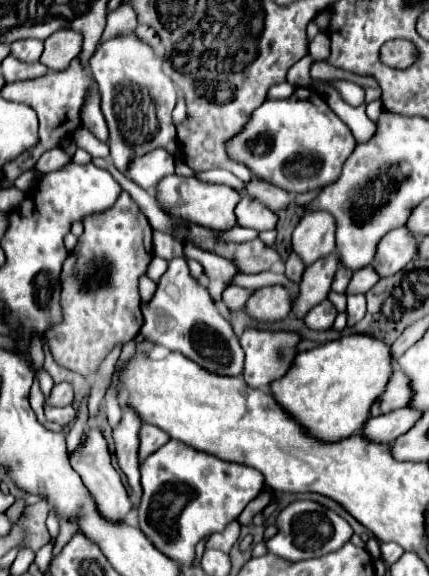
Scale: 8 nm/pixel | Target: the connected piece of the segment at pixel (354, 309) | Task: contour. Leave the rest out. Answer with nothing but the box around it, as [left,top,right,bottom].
[348,294,366,326]

